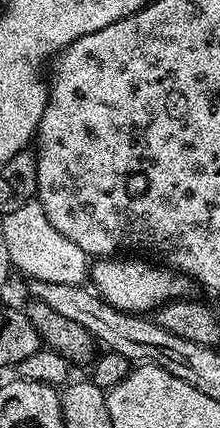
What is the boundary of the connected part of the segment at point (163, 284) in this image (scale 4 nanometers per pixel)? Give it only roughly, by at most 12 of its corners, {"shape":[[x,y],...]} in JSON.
{"shape":[[134,256],[89,267],[116,309],[145,315],[191,293],[185,274]]}

